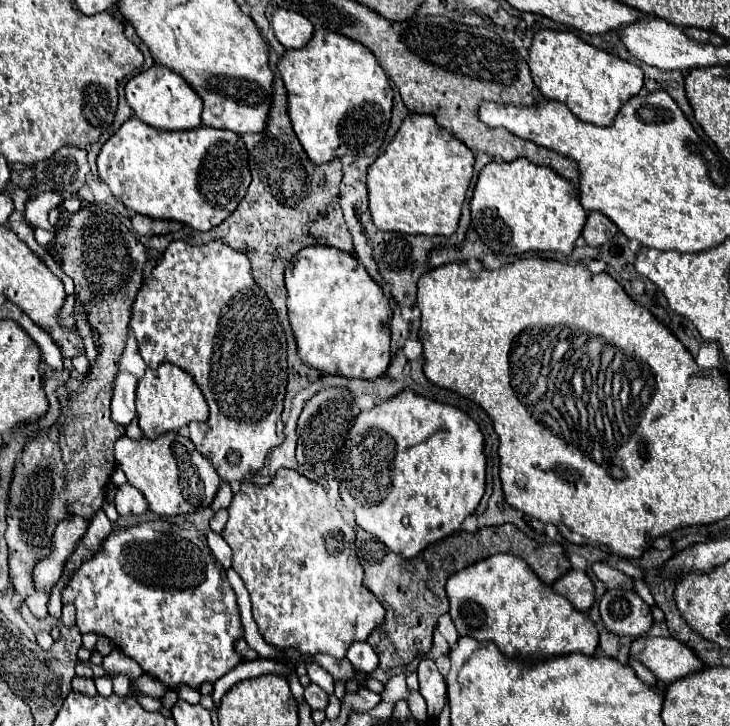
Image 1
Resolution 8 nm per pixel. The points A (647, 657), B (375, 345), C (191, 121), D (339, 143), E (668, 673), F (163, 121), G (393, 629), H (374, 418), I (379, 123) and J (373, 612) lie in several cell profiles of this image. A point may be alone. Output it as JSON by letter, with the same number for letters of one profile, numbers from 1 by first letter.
{"A":1,"B":2,"C":3,"D":4,"E":1,"F":3,"G":5,"H":6,"I":4,"J":7}

